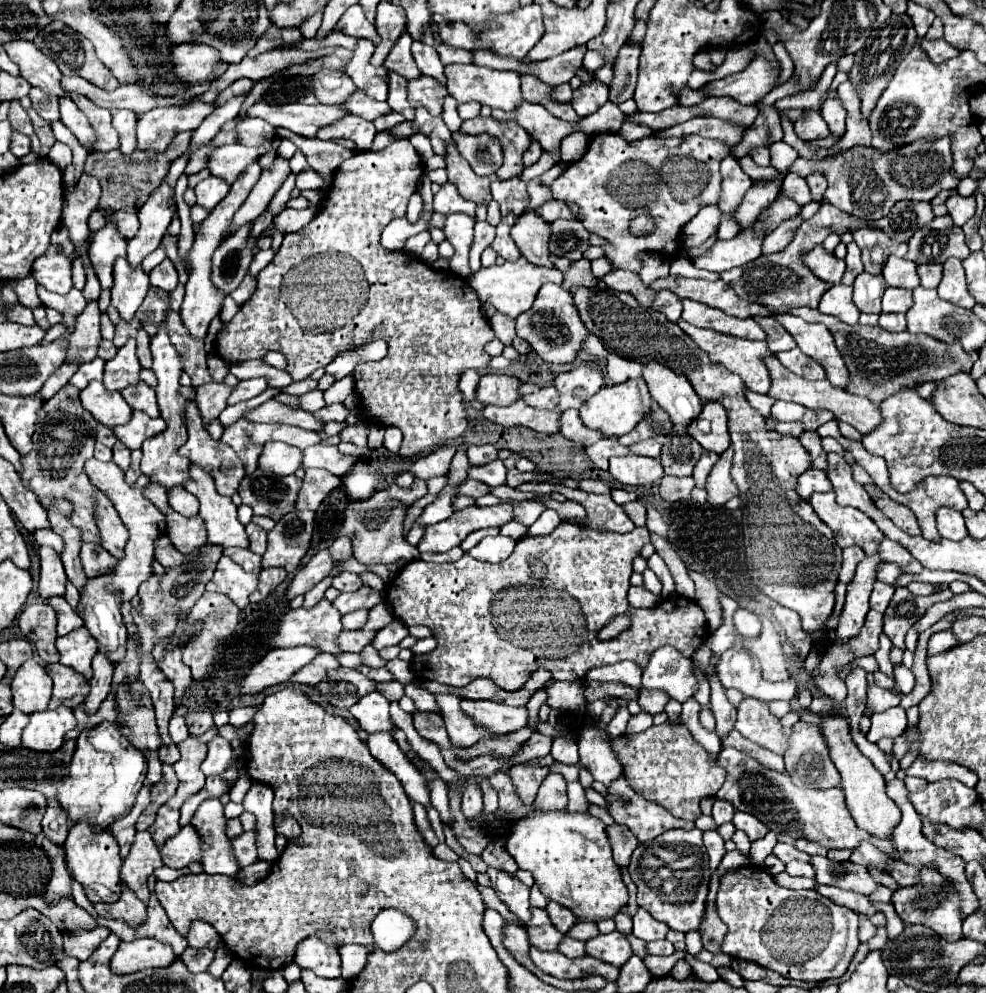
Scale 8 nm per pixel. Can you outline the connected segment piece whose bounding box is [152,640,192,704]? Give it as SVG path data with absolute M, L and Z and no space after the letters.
M162 640L160 644L156 644L154 650L152 650L152 656L160 662L160 666L162 666L160 670L164 672L164 676L174 684L174 688L176 688L174 700L176 700L176 704L180 704L184 694L192 686L192 676L190 676L190 668L182 662L182 652L180 650L164 654L166 644L168 644L168 640Z

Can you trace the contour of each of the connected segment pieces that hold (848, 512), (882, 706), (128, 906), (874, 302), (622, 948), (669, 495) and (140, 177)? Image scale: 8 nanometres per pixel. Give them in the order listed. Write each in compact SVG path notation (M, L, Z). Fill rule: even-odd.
M834 492L812 494L810 504L818 518L832 528L840 548L860 546L866 556L872 556L884 540L884 534L878 530L872 518L856 508L838 506Z
M868 686L866 703L872 712L882 712L892 708L892 706L898 706L900 694L894 694L894 692L878 688L878 686Z
M124 886L118 902L114 902L114 904L98 902L98 904L94 904L94 908L104 918L118 918L132 926L140 924L146 918L146 904L142 904L142 900L138 900L138 896L128 886Z
M862 272L854 280L854 304L860 312L876 312L880 314L880 300L886 290L886 282L882 274L872 276L868 272Z
M614 930L610 934L598 934L596 938L590 938L586 942L586 954L620 968L630 958L632 948L626 936Z
M664 476L660 480L660 496L666 502L684 502L690 500L690 492L694 488L694 478L674 478L674 476Z
M180 132L174 142L168 146L168 150L164 154L154 154L154 152L142 152L142 150L134 150L130 156L122 154L120 150L110 150L106 154L102 152L90 152L88 154L88 160L86 160L86 166L84 170L92 176L96 176L102 184L102 198L100 198L100 204L102 206L110 206L112 210L138 210L140 202L144 202L148 198L148 190L152 192L154 188L158 188L168 170L170 170L170 164L180 158L182 154L186 154L188 146L190 146L190 138L192 138L194 132ZM138 184L150 184L150 188L146 190L144 186L138 186Z

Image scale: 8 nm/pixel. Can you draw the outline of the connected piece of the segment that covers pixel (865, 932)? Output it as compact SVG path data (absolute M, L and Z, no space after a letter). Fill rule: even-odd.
M860 916L860 942L868 942L876 934L876 926L868 916Z

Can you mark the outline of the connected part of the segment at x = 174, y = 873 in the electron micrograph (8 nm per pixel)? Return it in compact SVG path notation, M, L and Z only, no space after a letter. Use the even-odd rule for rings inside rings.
M166 865L156 870L155 876L159 877L158 880L164 880L170 882L180 877L181 875L190 873L189 868L184 868L182 870L176 870L170 868Z

